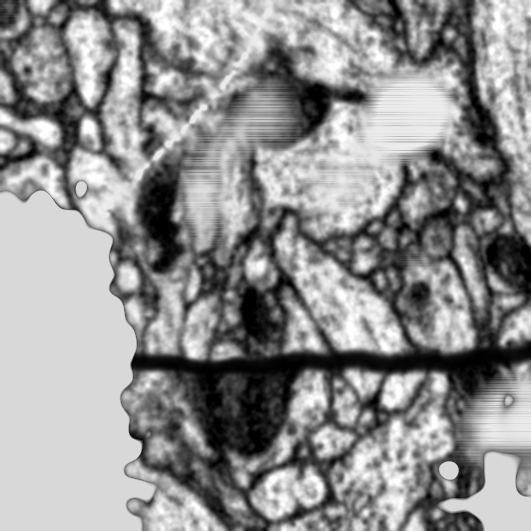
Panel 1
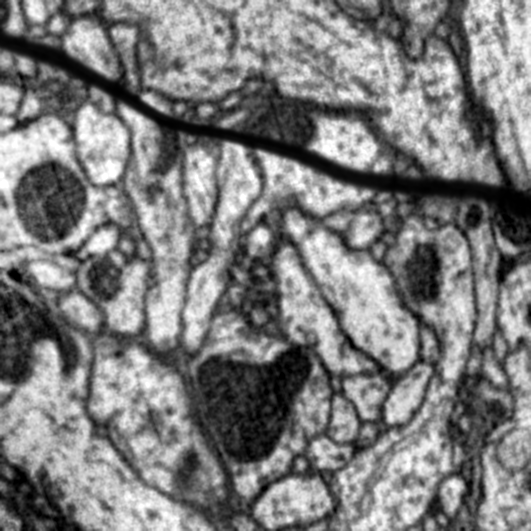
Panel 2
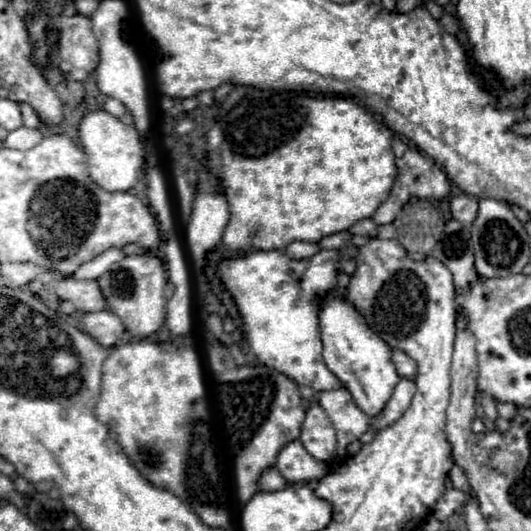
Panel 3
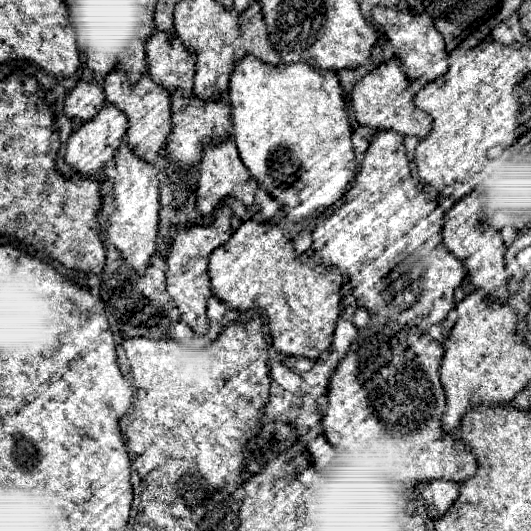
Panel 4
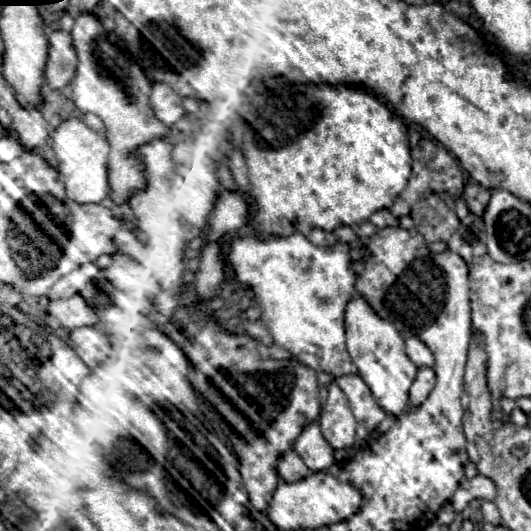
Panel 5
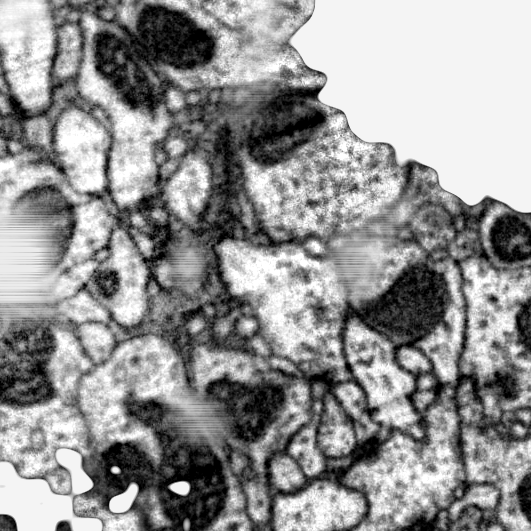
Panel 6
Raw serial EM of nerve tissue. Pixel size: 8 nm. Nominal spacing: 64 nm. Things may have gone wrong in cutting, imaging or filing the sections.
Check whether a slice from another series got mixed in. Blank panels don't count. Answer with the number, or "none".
4

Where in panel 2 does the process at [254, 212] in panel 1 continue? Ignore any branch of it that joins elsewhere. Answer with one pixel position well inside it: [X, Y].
[241, 185]

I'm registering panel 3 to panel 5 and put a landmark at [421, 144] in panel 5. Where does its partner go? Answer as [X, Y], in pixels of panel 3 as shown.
[408, 154]

